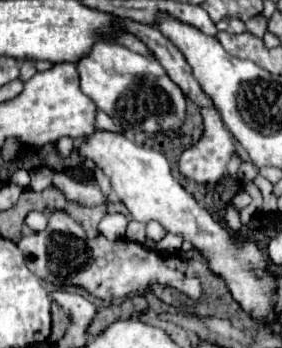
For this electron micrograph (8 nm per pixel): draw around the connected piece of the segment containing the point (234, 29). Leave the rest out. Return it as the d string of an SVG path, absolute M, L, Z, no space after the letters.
M229 17L217 23L217 29L227 31L227 33L243 33L245 31L245 23L239 17Z

